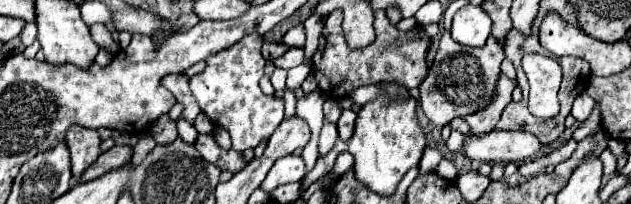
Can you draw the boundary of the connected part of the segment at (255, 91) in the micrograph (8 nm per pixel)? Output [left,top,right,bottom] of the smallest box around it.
[191,35,285,153]

